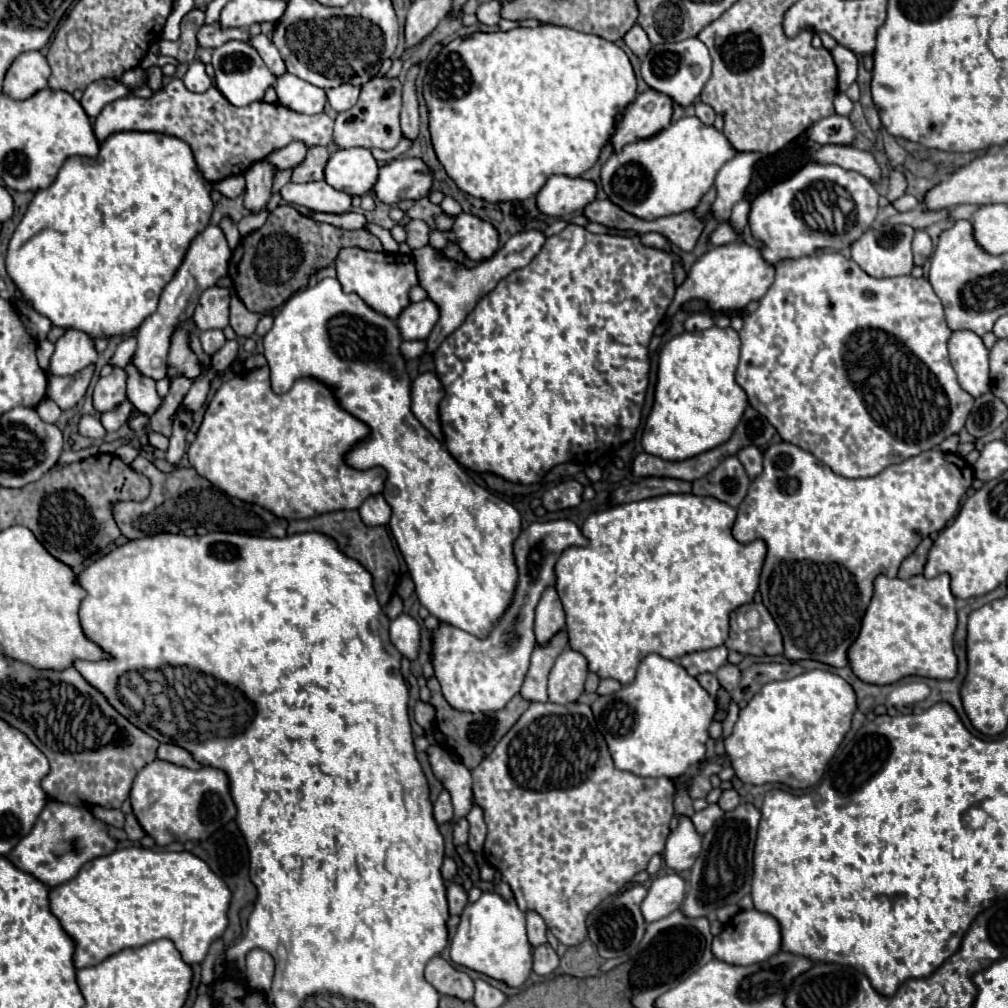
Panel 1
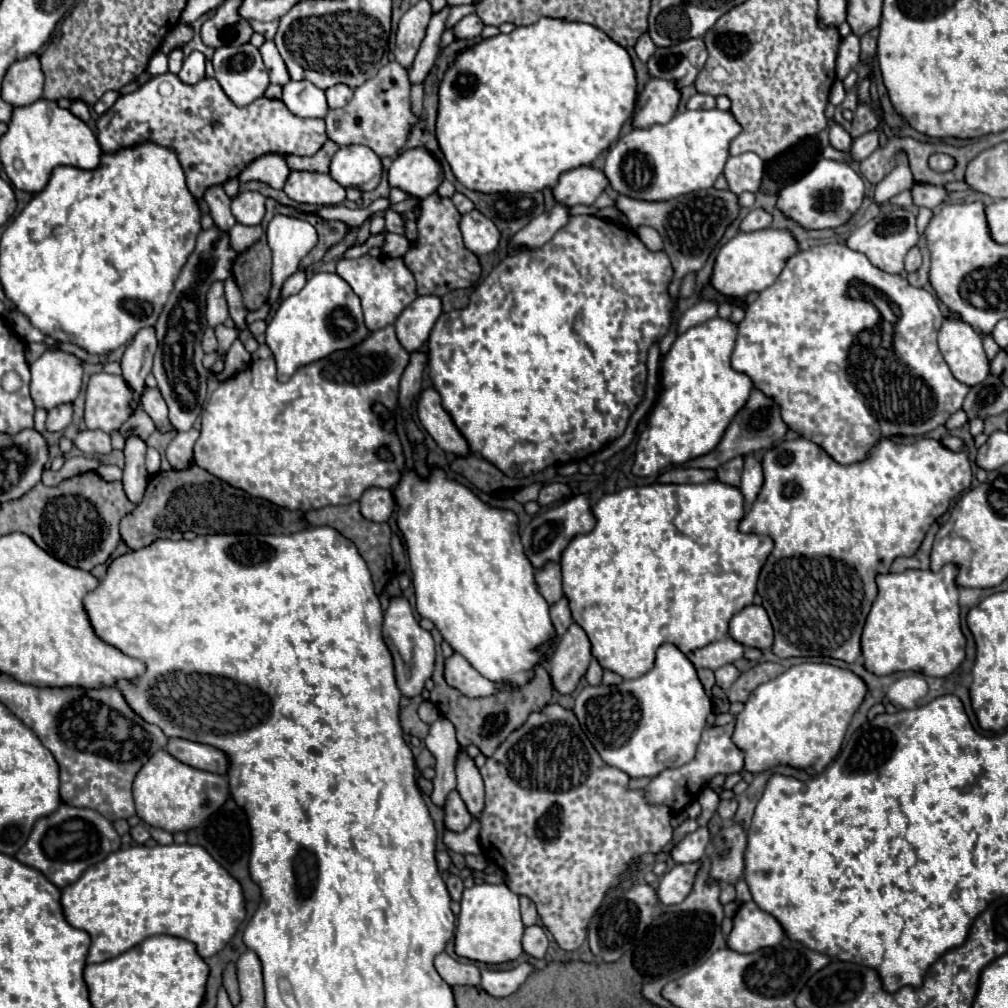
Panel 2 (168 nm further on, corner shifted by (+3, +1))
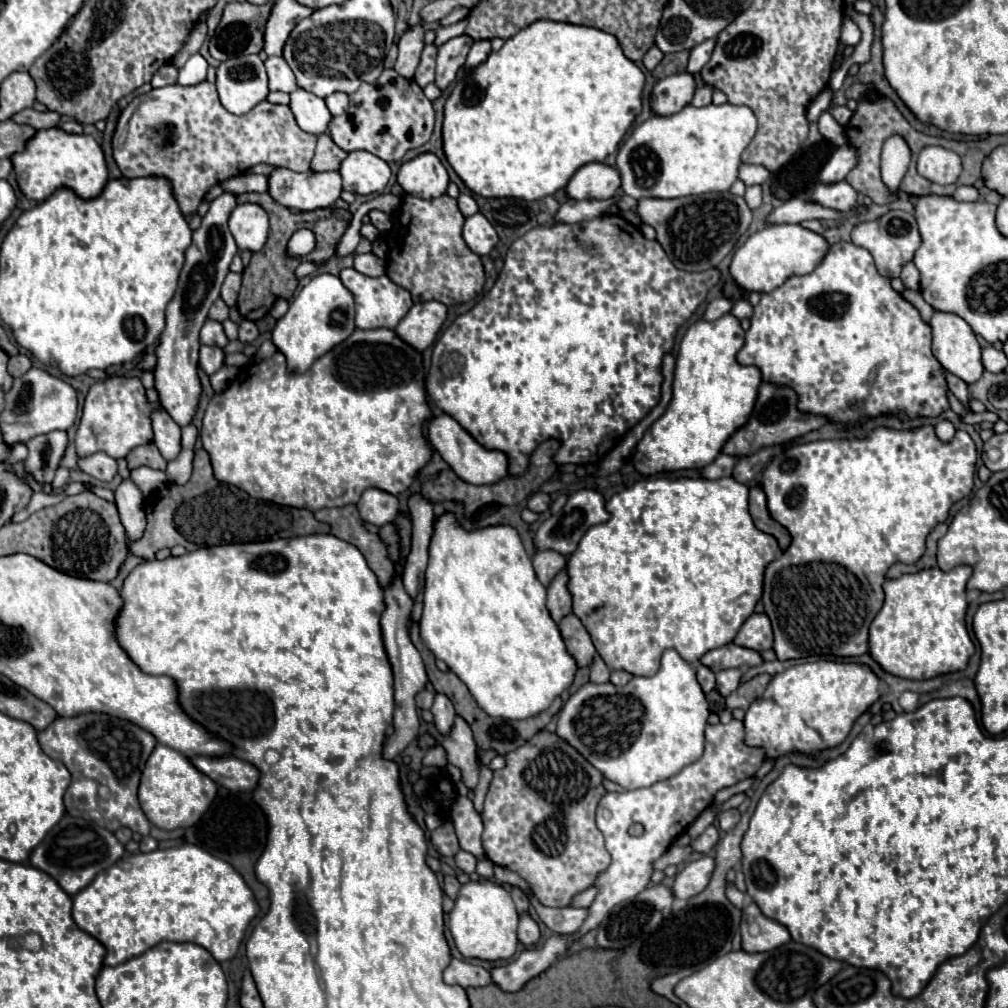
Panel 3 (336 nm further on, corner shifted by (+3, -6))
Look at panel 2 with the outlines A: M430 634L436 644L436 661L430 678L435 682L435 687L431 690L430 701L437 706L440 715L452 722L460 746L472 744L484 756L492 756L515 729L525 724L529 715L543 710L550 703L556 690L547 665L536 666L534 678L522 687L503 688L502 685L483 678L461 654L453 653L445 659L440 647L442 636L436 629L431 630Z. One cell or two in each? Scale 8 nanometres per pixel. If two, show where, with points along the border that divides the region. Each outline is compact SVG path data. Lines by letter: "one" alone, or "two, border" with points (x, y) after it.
A: two, border (445, 659), (444, 679), (465, 695), (490, 695), (503, 689)

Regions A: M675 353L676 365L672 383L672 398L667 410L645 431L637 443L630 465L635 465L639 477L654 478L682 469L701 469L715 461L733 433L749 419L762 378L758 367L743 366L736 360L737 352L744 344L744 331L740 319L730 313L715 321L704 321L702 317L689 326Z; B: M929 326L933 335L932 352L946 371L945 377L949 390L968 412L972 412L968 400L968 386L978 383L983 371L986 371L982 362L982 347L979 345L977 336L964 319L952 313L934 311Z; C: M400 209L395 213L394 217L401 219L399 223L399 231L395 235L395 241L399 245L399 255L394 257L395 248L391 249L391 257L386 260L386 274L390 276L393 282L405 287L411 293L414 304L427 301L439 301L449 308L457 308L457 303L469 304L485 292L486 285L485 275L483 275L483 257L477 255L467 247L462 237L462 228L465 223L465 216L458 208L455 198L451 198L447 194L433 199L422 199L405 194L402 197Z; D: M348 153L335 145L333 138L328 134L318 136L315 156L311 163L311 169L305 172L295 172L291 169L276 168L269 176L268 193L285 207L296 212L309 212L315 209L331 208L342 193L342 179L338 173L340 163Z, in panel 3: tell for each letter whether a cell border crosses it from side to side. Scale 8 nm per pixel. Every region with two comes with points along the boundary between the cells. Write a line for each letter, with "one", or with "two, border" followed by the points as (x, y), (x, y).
A: one
B: two, border (946, 372), (955, 374), (968, 385)
C: one
D: two, border (310, 169), (324, 171), (337, 171)

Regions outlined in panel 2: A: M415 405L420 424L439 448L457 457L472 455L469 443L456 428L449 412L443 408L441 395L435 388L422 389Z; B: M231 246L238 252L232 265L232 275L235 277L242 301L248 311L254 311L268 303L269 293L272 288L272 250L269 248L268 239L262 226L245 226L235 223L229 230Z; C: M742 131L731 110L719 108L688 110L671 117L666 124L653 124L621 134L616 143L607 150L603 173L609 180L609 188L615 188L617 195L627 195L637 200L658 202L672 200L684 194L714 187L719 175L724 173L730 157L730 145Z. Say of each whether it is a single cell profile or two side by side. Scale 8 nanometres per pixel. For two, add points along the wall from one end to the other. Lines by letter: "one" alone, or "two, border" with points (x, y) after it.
A: one
B: two, border (264, 233), (248, 248), (238, 253)
C: one

